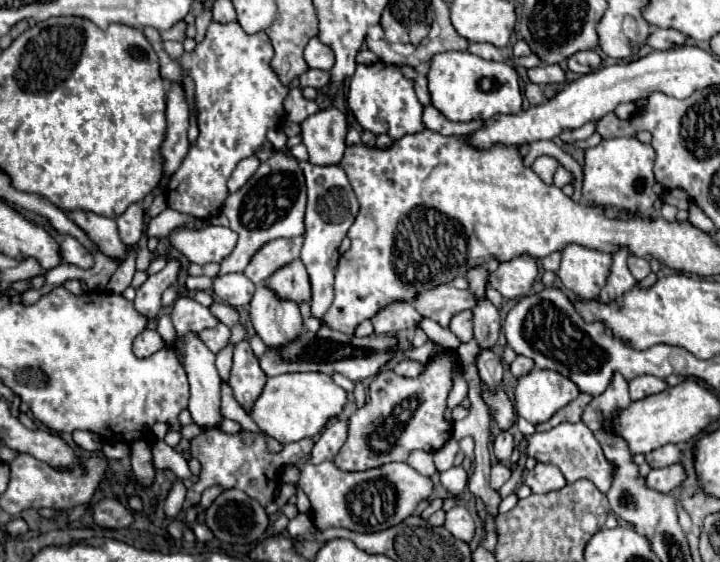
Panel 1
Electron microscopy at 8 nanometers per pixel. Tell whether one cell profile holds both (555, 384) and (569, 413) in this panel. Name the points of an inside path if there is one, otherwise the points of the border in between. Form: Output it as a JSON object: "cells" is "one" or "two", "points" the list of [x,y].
{"cells":"two","points":[[536,426],[539,423],[549,421],[559,409],[574,401],[580,392]]}

